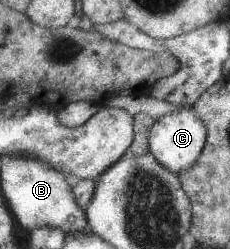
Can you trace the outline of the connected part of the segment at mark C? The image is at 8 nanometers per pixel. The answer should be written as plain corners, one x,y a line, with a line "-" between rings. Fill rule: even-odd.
193,107
179,108
179,110
161,116
153,124
150,130
150,151
157,156
157,160
165,168
179,174
179,172
191,168
201,158
208,136
207,124
203,122
203,118
199,118
195,114

